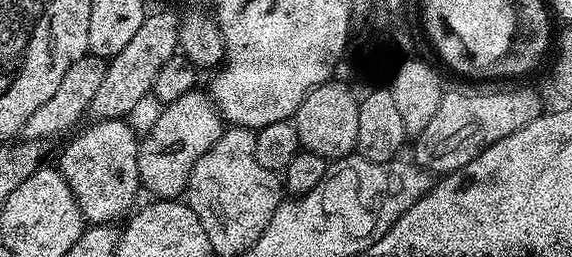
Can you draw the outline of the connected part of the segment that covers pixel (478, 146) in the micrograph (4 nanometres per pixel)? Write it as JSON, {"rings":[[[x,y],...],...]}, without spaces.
{"rings":[[[521,87],[518,91],[449,91],[442,94],[439,109],[431,117],[427,129],[416,136],[412,158],[417,166],[430,173],[457,171],[483,149],[503,141],[515,129],[523,129],[543,113],[541,99],[533,91]]]}

